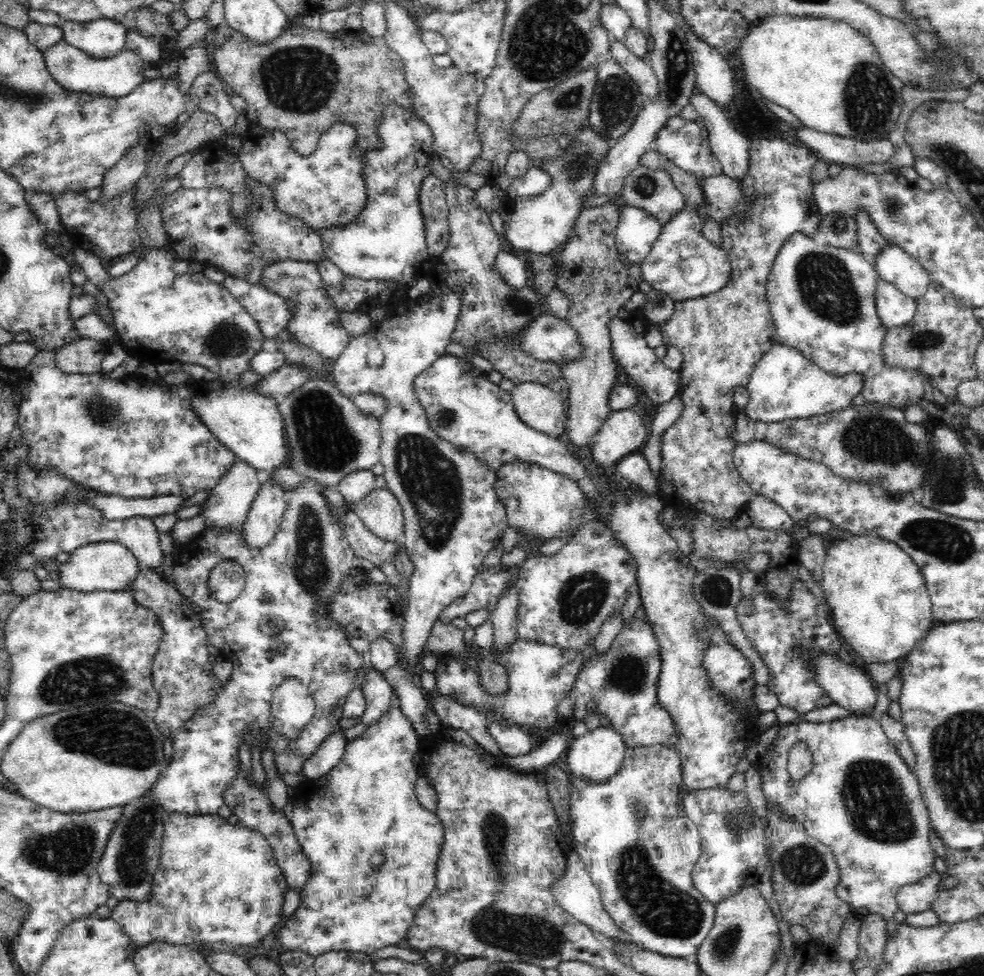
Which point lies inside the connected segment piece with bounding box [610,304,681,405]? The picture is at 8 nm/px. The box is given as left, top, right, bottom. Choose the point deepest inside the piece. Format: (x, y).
(642, 367)

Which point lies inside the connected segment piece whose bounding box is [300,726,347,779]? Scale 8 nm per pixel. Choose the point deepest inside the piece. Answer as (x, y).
(331, 750)

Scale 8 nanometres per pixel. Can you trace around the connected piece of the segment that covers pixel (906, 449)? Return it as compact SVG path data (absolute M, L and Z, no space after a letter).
M866 402L863 406L854 404L848 409L828 415L775 423L755 421L738 412L735 416L735 430L731 435L737 443L764 439L781 447L784 453L824 463L834 474L845 479L855 479L874 486L881 484L886 490L912 493L918 492L925 478L932 428L924 428L921 423L907 422L902 409Z

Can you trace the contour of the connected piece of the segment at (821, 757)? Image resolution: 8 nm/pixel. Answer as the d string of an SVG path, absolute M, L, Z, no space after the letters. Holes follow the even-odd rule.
M848 715L843 719L822 723L802 720L783 725L778 730L778 737L768 753L756 763L767 802L803 825L813 839L832 849L836 862L839 863L839 897L850 904L852 910L866 908L867 914L883 915L887 919L888 938L898 924L892 915L898 910L896 898L899 891L935 874L936 855L931 838L933 827L915 771L898 755L875 715ZM797 743L804 743L812 752L813 765L807 775L801 779L792 779L788 773L787 760Z

